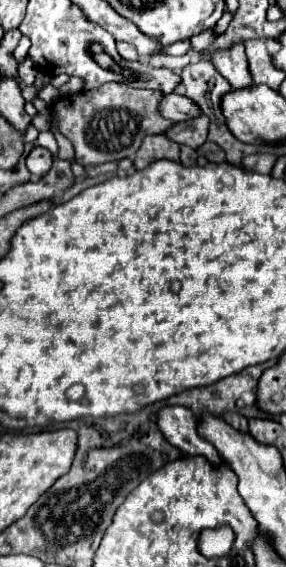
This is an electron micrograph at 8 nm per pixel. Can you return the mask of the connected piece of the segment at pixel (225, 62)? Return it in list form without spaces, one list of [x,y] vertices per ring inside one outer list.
[[[242,44],[228,50],[228,54],[216,54],[216,62],[212,62],[212,64],[230,82],[230,86],[234,90],[242,90],[242,88],[252,86],[252,76],[248,70],[248,58],[244,54]]]

